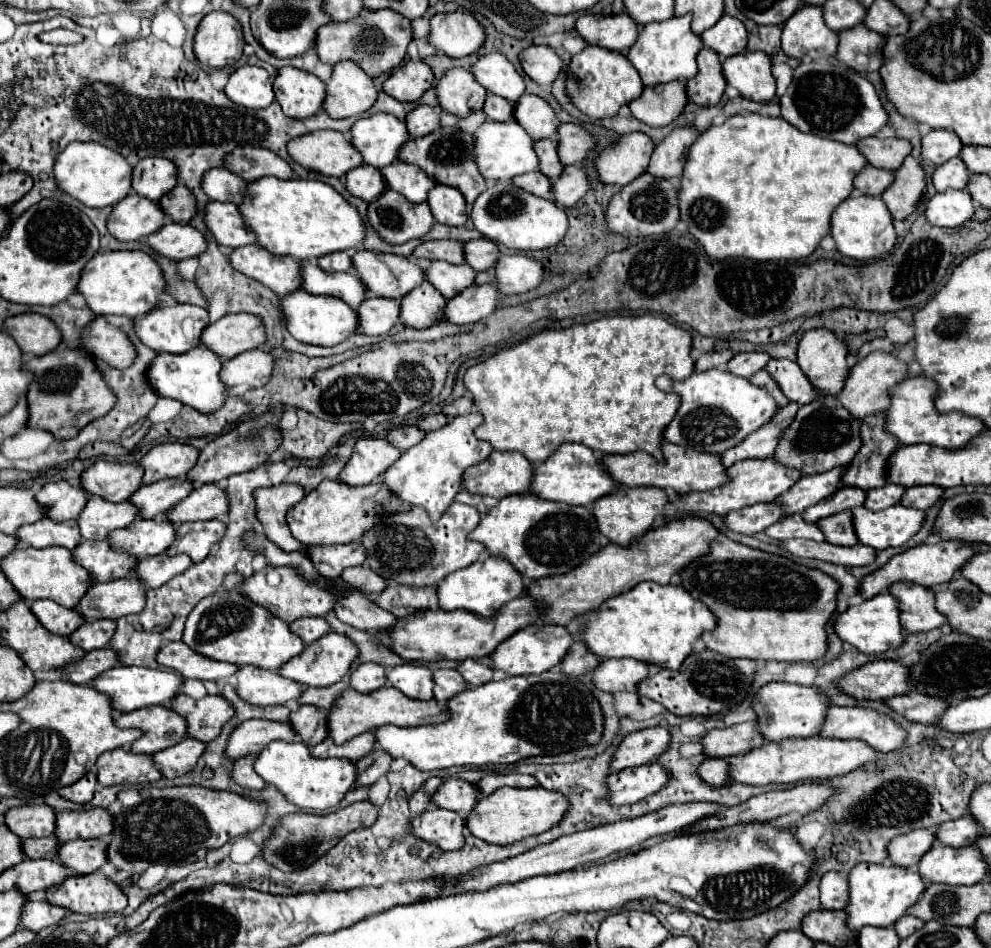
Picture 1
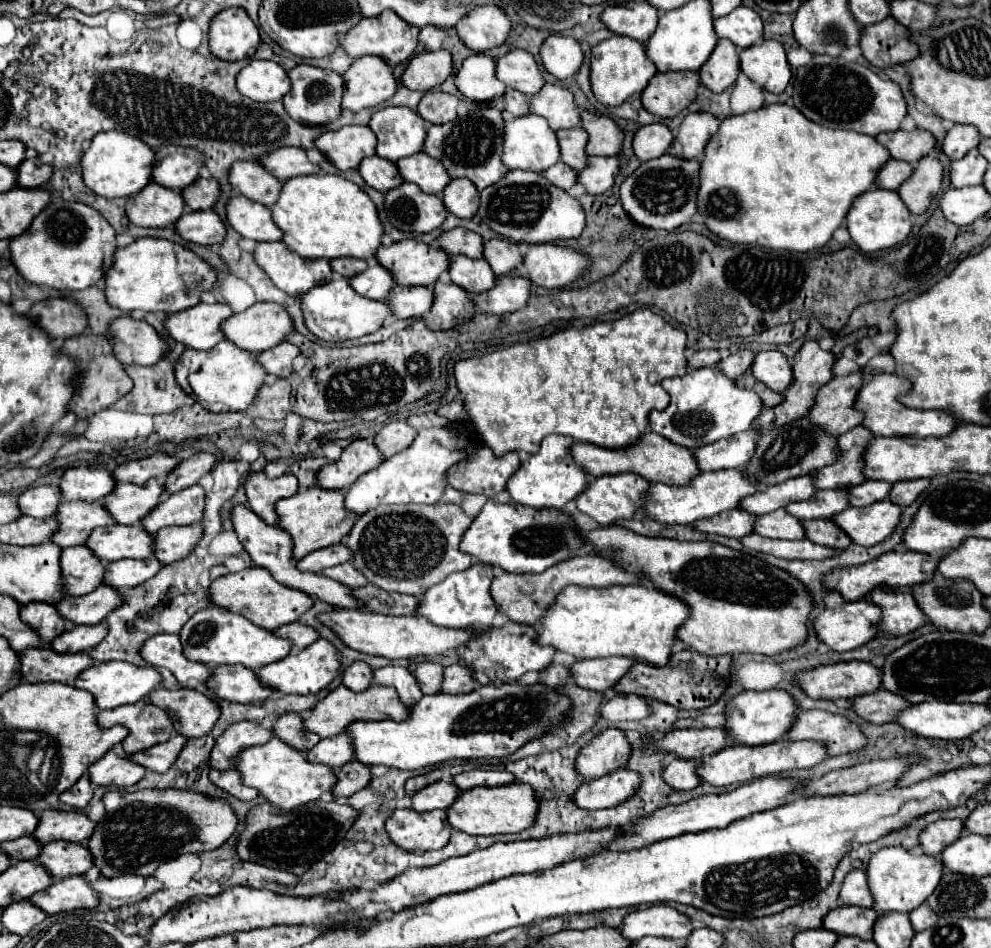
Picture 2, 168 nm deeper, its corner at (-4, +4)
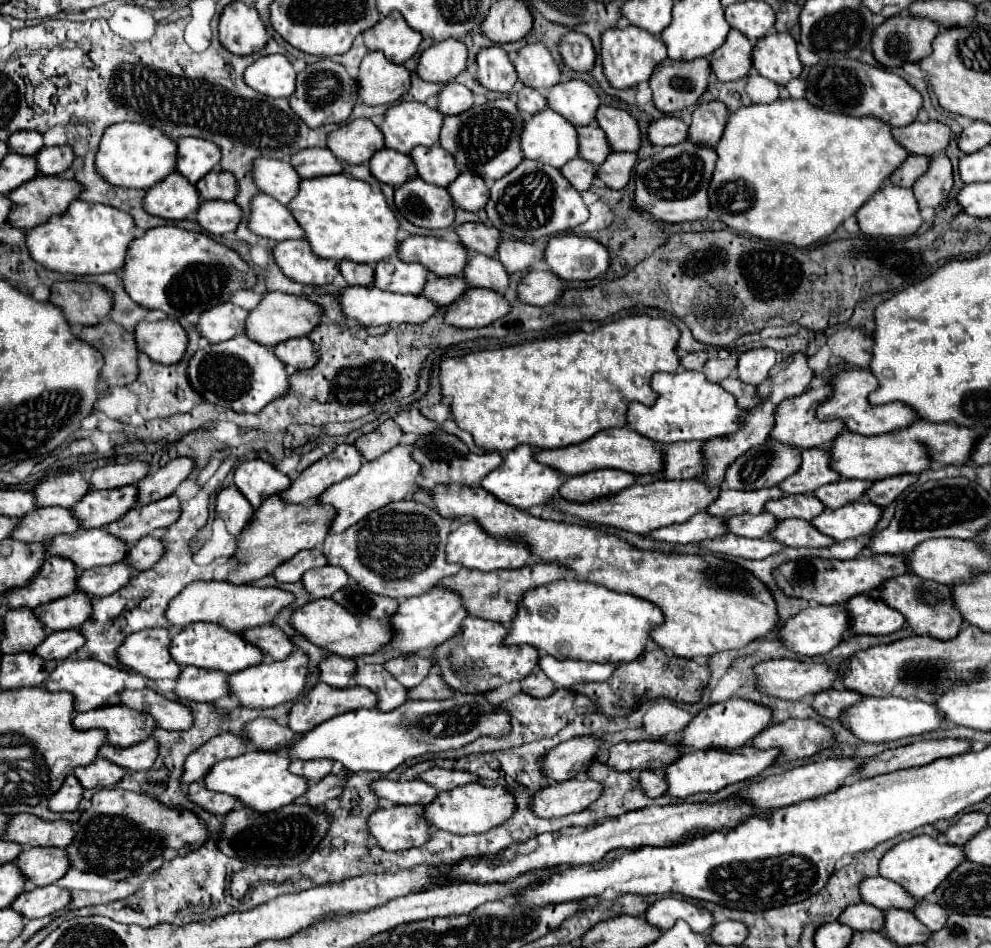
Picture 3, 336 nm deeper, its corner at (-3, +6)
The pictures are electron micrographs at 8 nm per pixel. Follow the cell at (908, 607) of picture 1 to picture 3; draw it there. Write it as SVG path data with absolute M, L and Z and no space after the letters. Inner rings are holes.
M856 595L846 603L850 617L850 631L854 635L888 635L906 625L904 617L884 605L878 599L866 599L866 595Z

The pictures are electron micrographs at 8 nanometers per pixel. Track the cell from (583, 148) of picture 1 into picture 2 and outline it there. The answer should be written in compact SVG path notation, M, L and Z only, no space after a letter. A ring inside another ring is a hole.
M583 111L581 129L587 131L587 135L589 135L589 143L585 147L585 153L589 157L593 157L593 155L611 157L611 155L619 153L621 143L623 143L623 133L611 119Z

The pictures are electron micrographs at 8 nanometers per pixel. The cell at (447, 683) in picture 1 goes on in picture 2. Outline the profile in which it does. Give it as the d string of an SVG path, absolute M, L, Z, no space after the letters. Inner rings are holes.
M423 661L423 663L417 663L415 669L411 669L411 671L417 677L417 683L425 695L441 691L441 679L443 679L443 667L441 665Z

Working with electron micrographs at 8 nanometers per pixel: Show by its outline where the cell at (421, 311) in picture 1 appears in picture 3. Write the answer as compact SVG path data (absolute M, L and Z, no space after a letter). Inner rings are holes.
M472 287L446 309L446 323L460 329L486 327L506 317L510 309L510 303L500 293L492 289Z

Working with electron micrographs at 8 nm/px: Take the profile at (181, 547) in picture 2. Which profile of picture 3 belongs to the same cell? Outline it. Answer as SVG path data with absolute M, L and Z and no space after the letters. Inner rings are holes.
M148 535L128 549L128 557L124 561L136 571L144 571L150 569L162 557L160 553L164 553L164 545L160 543L160 539Z

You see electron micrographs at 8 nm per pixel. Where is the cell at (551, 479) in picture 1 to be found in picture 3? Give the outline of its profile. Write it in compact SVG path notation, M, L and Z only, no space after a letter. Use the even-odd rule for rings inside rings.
M520 445L512 451L508 451L502 459L502 463L490 471L480 487L486 489L488 493L492 493L498 501L514 505L518 509L530 509L532 505L546 505L558 491L558 487L562 485L560 473L556 473L556 469L540 465L538 461L534 461L532 457L532 449L528 445Z

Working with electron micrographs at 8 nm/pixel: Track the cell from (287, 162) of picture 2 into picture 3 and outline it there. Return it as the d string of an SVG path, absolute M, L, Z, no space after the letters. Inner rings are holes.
M322 147L304 149L302 153L296 153L292 157L292 165L304 179L342 173L342 163L334 157L334 153L330 149L322 149Z

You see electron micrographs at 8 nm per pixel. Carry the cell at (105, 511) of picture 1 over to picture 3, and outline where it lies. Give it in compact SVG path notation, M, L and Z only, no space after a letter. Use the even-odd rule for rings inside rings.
M44 507L44 509L34 509L28 513L28 517L18 519L20 525L16 525L16 533L12 533L12 539L18 541L46 541L52 539L60 533L76 533L78 531L78 521L72 515L70 509L64 507Z

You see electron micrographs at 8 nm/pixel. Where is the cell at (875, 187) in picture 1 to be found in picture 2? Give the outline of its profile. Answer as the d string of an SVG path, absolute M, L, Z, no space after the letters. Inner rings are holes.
M889 159L877 173L875 185L883 187L883 189L891 189L895 191L909 175L911 175L913 167L905 161L897 161L897 159Z

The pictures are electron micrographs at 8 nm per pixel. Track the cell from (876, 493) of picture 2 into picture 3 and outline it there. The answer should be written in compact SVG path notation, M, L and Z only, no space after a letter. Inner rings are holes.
M840 479L836 483L828 483L828 485L822 485L820 489L816 489L816 499L820 499L824 503L824 507L828 509L836 509L836 507L844 507L846 503L852 503L852 501L858 501L866 491L872 485L872 481L852 481L852 479Z

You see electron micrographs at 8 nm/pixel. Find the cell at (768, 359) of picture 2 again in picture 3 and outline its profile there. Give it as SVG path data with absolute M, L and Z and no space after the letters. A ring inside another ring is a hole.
M756 347L744 351L738 357L738 379L750 385L760 385L768 377L768 371L776 365L776 361L776 351L770 347Z

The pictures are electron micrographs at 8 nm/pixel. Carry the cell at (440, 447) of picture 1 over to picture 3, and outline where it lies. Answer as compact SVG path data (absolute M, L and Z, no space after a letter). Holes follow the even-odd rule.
M398 445L392 451L384 453L382 457L374 461L366 461L360 471L352 477L346 477L344 481L332 485L332 489L326 489L318 503L330 505L336 511L336 517L330 523L332 533L342 533L344 529L356 525L360 519L364 519L368 513L392 503L402 501L410 497L414 491L418 491L418 477L420 477L420 465L412 459L412 445Z

